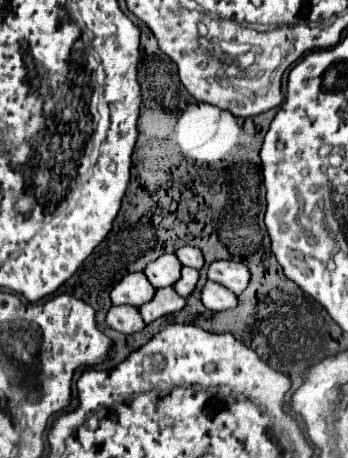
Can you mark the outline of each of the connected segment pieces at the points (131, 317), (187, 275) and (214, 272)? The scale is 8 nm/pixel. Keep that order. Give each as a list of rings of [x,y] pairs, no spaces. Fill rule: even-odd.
[[[112,306],[106,314],[106,324],[122,334],[134,334],[144,328],[136,306]]]
[[[182,268],[182,276],[180,276],[180,280],[174,284],[174,290],[176,290],[180,296],[186,298],[186,296],[194,290],[196,282],[198,282],[198,270],[194,270],[194,268]]]
[[[214,260],[208,266],[208,280],[218,282],[222,286],[228,286],[230,292],[240,294],[248,286],[250,272],[244,264],[232,262],[232,260]]]

